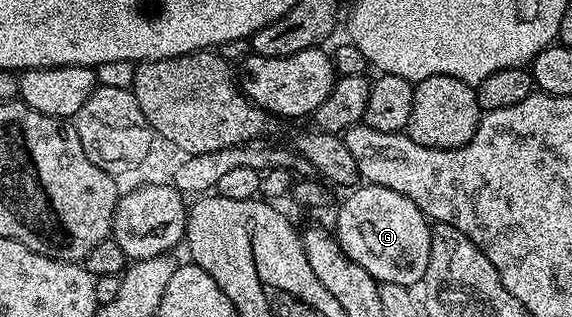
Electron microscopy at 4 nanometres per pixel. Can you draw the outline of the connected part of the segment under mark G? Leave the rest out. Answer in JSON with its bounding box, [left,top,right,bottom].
[334,183,432,287]

